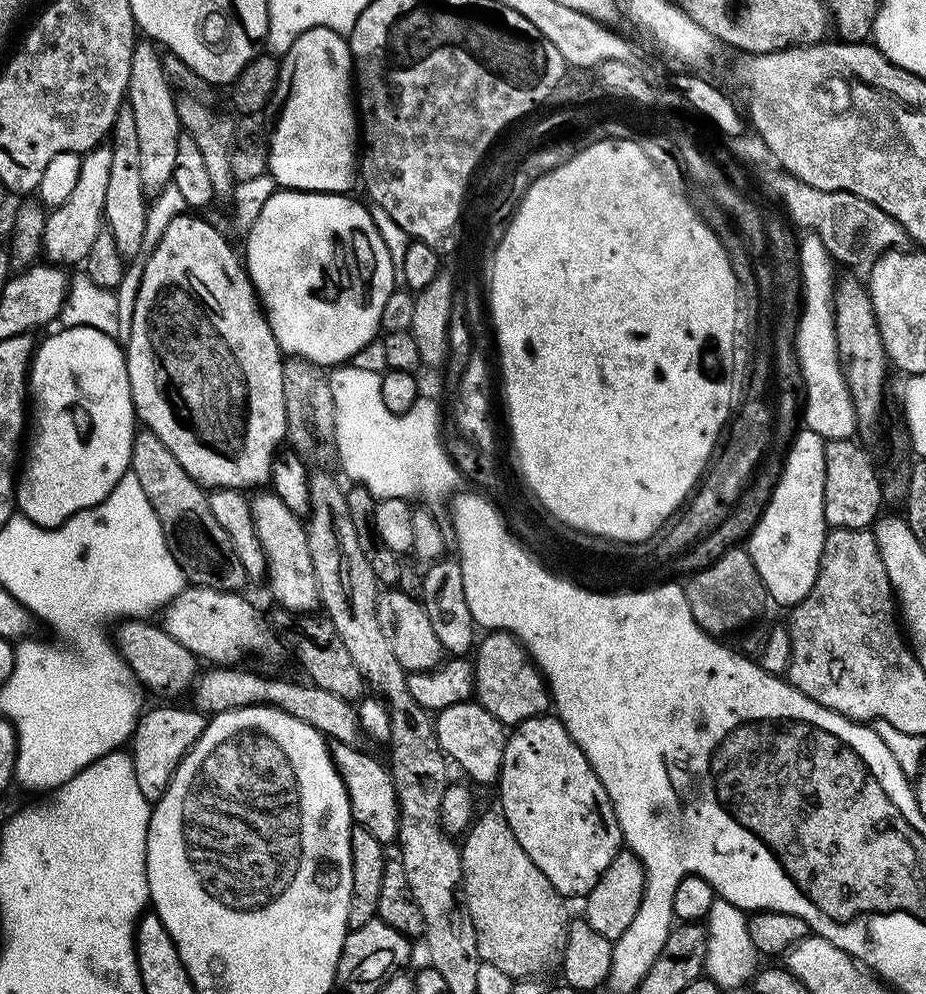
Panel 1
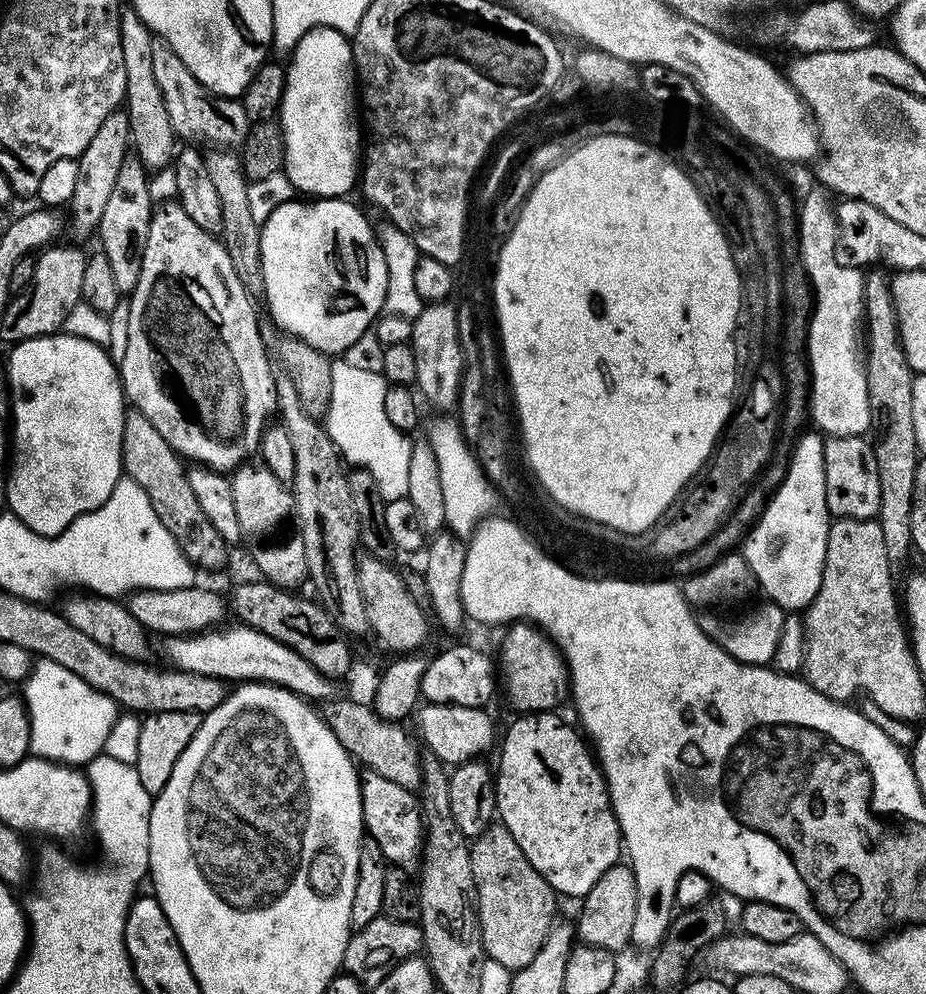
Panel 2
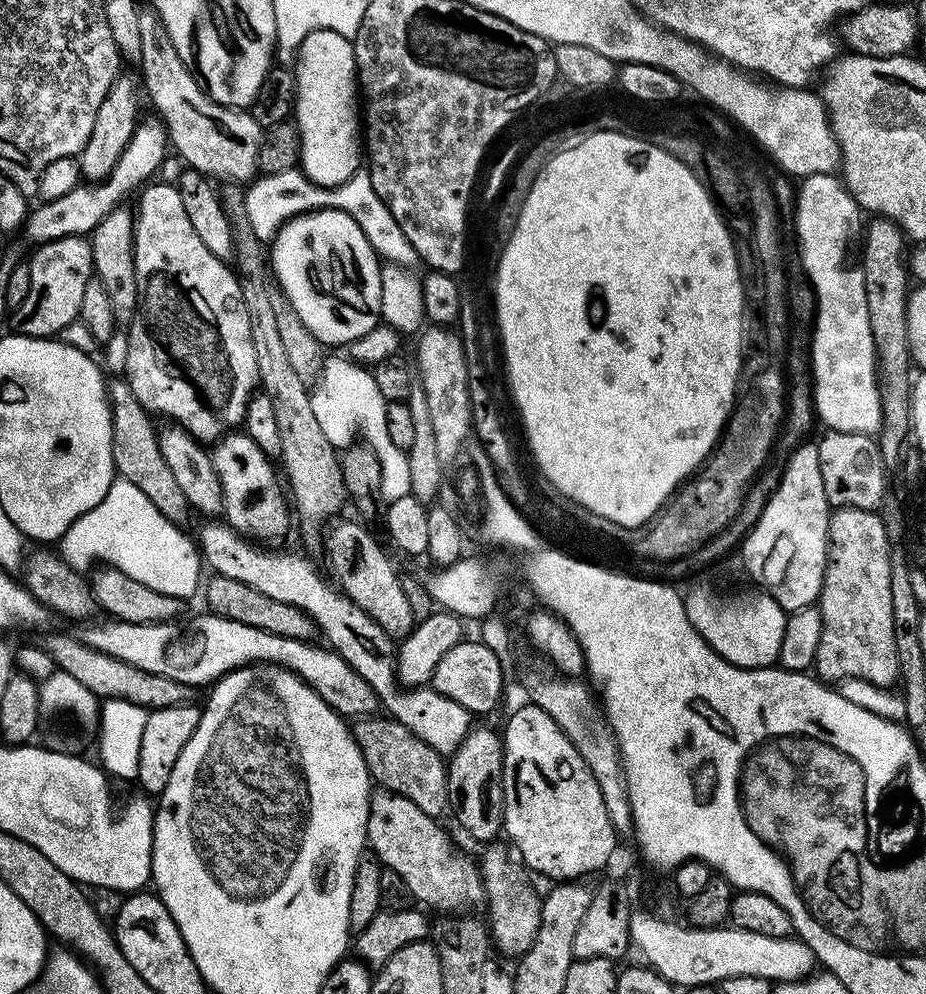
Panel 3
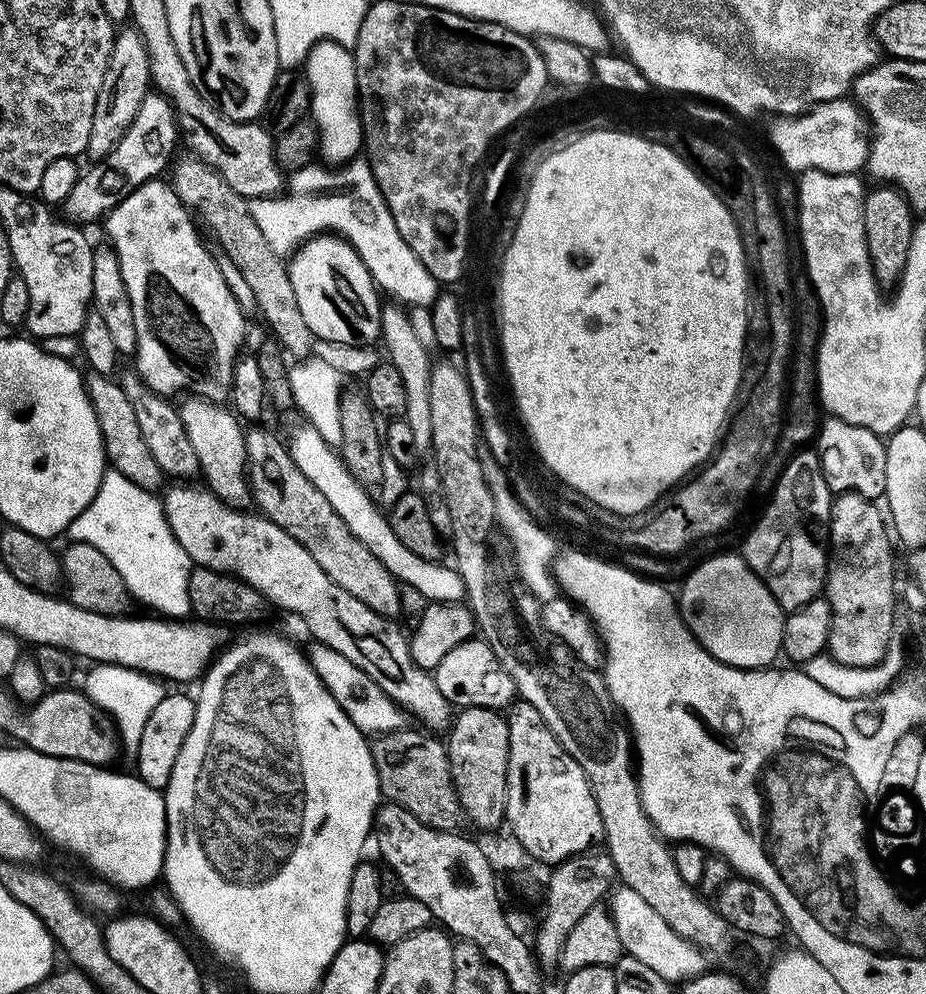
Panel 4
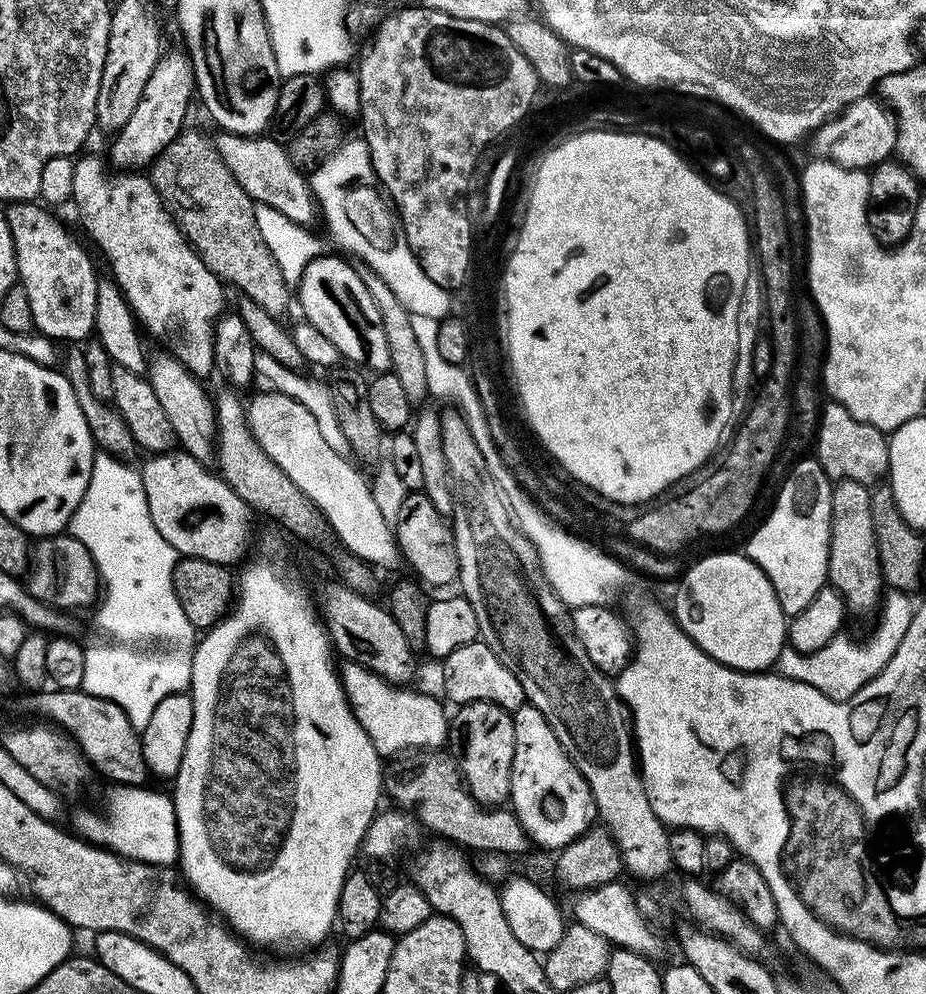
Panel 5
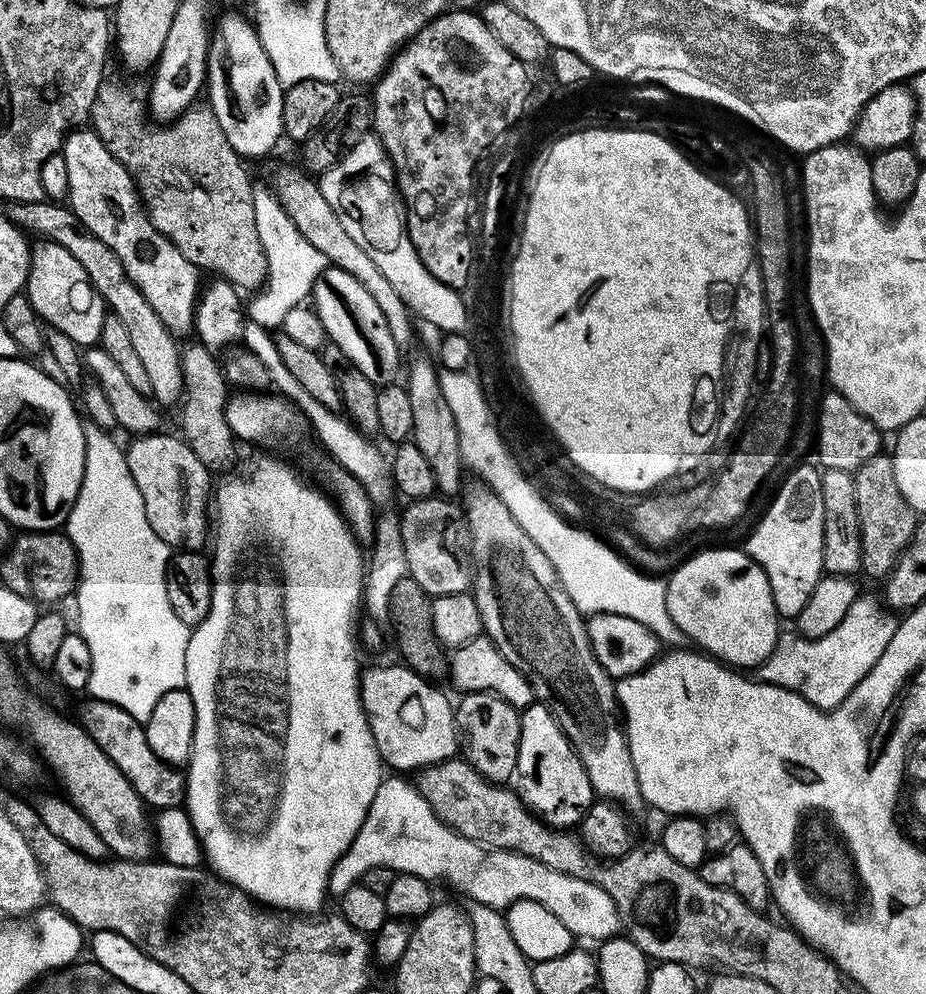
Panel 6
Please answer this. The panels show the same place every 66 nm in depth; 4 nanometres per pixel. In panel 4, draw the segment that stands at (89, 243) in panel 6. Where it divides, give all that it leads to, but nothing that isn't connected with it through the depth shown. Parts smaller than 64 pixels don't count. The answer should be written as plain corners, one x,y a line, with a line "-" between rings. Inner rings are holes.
195,394
181,400
184,401
179,401
178,407
182,426
186,426
186,434
190,434
190,442
194,445
194,454
198,454
200,472
205,480
203,483
224,504
245,507
245,503
250,500
250,486
247,482
248,451
245,448
246,434
240,428
239,417
225,405

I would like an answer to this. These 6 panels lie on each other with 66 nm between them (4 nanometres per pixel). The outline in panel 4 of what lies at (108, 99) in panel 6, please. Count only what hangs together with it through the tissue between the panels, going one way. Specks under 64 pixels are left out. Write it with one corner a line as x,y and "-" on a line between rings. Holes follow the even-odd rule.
184,154
184,157
177,159
170,168
170,183
175,188
178,198
183,202
185,208
200,211
200,216
204,219
204,224
210,231
216,235
216,240
220,243
219,251
223,255
230,258
230,262
234,262
234,266
238,266
238,270
242,270
242,278
246,278
246,282
254,289
254,298
258,298
259,315
264,315
269,326
272,327
272,335
279,347
283,349
292,358
308,358
312,356
312,346
314,337
310,326
306,326
306,318
302,318
302,310
298,310
298,298
294,298
294,286
290,286
290,274
288,273
287,263
282,256
275,253
270,248
270,243
263,237
260,224
251,216
248,209
249,201
232,189
232,187
220,177
210,165
206,165
203,161
197,159
191,154

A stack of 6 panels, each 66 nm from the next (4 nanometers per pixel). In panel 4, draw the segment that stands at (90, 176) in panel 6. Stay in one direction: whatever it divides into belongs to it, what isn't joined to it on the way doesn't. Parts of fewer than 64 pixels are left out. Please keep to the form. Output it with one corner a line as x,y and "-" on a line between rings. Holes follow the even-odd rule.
157,178
138,186
138,190
108,213
103,224
108,231
107,239
118,254
122,282
126,282
134,310
134,330
138,330
134,353
136,375
160,396
172,398
175,392
184,392
180,394
192,393
220,402
232,390
232,376
244,344
246,313
238,306
234,294
230,294
230,286
226,286
226,278
222,278
222,270
216,265
216,256
200,245
200,236
188,216
191,216
189,209
180,201
171,183

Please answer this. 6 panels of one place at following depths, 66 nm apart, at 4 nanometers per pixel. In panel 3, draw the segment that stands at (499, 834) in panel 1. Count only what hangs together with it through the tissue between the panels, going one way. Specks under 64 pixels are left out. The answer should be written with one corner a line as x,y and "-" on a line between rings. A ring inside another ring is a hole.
496,846
485,847
488,849
485,850
484,857
479,857
478,860
480,866
480,876
484,879
484,895
486,897
486,909
488,908
488,920
486,919
486,928
490,933
491,943
495,945
495,947
497,944
497,946
500,947
506,955
513,956
513,958
519,958
523,956
524,951
528,949
528,947
530,947
530,945
534,942
534,938
536,937
536,935
538,934
538,930
540,929
540,906
542,903
542,892
539,892
539,890
536,889
534,885
532,885
531,878
533,879
533,877
530,875
529,869
525,867
525,865
521,863
519,859
513,858
513,860
511,860
511,858
508,857
509,849
507,847
505,847
506,849
492,847

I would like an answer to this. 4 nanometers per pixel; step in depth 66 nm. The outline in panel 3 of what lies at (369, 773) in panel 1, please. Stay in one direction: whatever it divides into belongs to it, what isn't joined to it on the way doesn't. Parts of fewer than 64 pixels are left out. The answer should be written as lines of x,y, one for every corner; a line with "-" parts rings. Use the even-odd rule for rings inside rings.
376,790
373,791
372,799
368,801
366,844
384,868
394,870
394,874
398,874
402,878
402,882
406,882
406,886
410,886
413,901
419,902
425,909
437,908
437,913
440,914
460,914
465,910
472,910
475,904
483,905
486,897
479,863
468,856
459,856
455,846
452,845
451,838
436,824
439,823
422,810
418,810
418,806
414,806
414,802
410,802
410,798
402,798
402,794
397,792

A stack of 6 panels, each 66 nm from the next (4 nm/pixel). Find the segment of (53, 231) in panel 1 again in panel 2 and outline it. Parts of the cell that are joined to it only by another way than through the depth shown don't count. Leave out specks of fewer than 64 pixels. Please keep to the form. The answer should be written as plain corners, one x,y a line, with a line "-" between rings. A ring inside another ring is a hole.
124,110
114,111
102,122
90,144
78,157
78,186
70,201
70,209
76,215
70,220
70,232
72,228
74,235
88,236
91,232
93,235
99,229
110,190
114,190
114,181
118,179
118,170
122,170
122,162
130,154
131,134
127,113

